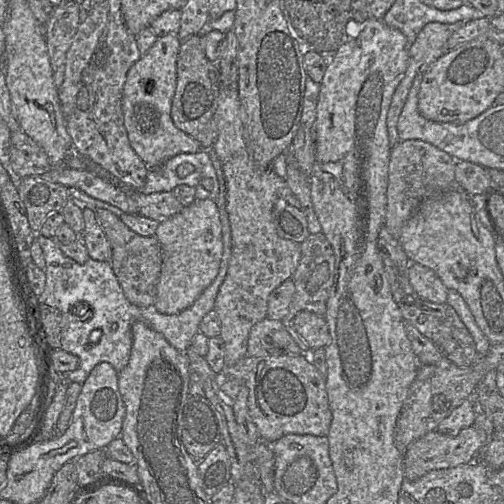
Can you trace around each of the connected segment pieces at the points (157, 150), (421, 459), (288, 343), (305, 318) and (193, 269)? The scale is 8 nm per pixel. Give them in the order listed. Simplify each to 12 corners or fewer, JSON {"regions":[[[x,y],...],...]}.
{"regions":[[[158,37],[123,86],[128,139],[149,169],[200,143],[171,118],[180,44]],[[475,427],[449,436],[430,431],[409,445],[404,474],[477,459],[487,436]],[[282,321],[251,328],[246,355],[303,352]],[[302,310],[295,329],[310,349],[325,348],[330,334],[324,316]],[[215,200],[160,222],[154,306],[189,308],[218,275]]]}

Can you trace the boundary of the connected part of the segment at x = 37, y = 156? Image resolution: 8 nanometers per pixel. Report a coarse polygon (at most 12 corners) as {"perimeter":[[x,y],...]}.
{"perimeter":[[21,129],[9,156],[25,178],[52,169],[44,150]]}

